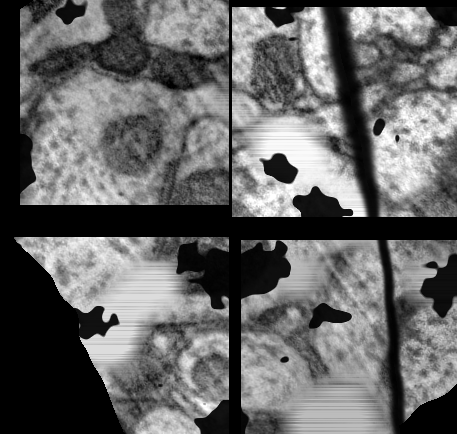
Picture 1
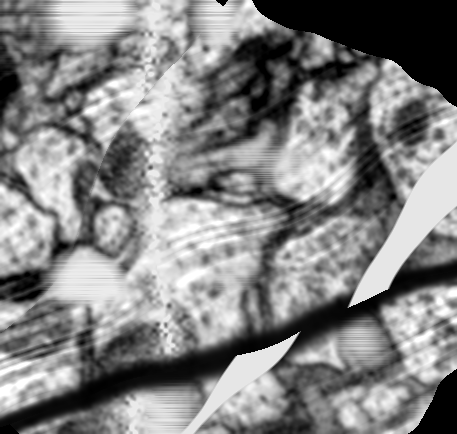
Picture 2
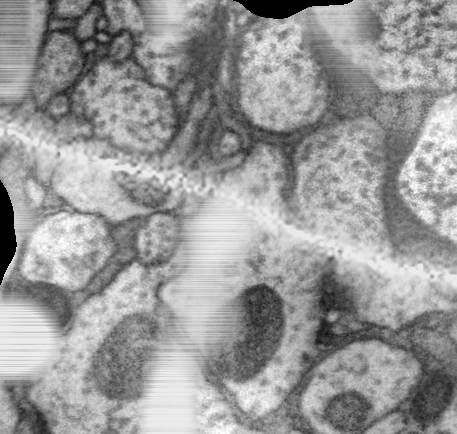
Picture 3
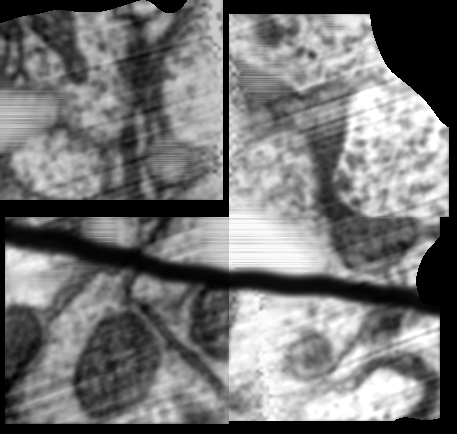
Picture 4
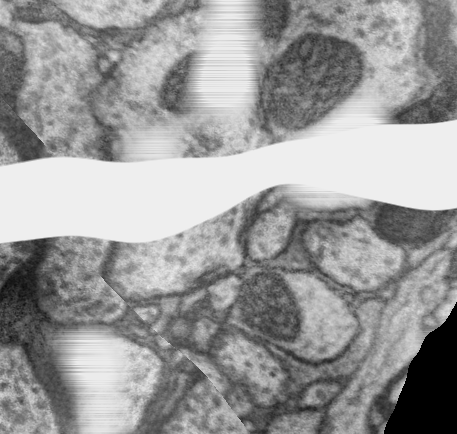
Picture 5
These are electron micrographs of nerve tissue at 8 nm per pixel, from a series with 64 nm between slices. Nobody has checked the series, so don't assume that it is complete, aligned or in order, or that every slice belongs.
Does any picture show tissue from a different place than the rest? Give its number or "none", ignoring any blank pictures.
none

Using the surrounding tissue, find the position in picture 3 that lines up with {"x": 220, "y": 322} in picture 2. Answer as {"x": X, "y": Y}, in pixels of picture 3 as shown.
{"x": 298, "y": 277}

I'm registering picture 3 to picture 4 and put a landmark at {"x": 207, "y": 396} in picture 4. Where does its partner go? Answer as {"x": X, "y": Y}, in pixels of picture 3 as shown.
{"x": 218, "y": 402}

